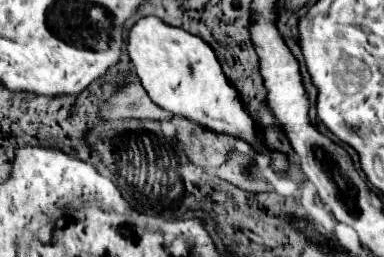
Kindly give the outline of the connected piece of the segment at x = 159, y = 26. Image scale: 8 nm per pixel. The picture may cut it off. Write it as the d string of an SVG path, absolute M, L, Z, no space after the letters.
M142 17L128 31L126 51L134 65L136 75L140 77L142 87L148 91L150 99L158 107L162 107L174 115L186 117L216 133L240 137L252 145L252 153L260 151L260 153L268 155L274 171L288 169L288 161L286 161L284 153L272 153L272 151L260 147L260 143L256 139L254 123L252 123L250 115L246 113L246 109L242 107L242 101L240 101L236 89L228 83L226 75L222 73L222 67L220 67L214 51L210 49L210 45L206 45L200 37L196 37L184 29L172 27L164 21L160 21L158 17Z

